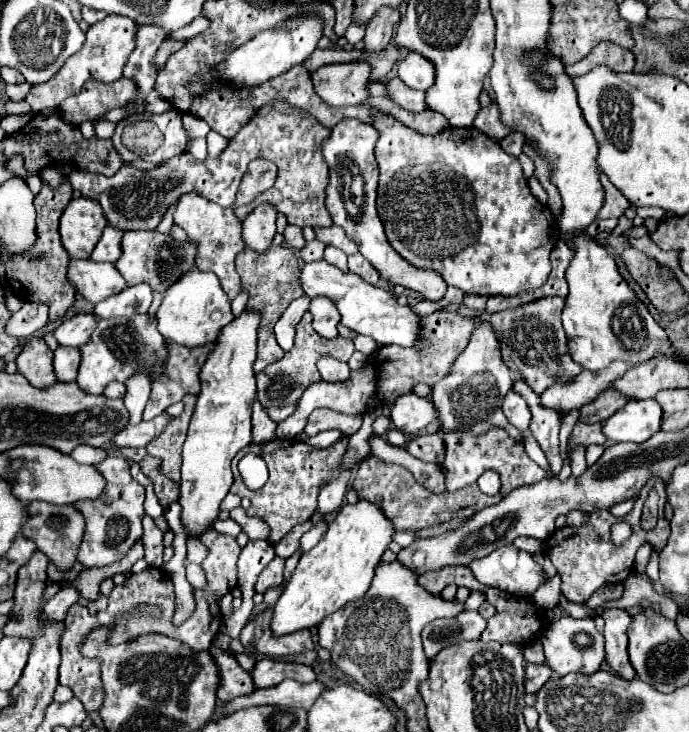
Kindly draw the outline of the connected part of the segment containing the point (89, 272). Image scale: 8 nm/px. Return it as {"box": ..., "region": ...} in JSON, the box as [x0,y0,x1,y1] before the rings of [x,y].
{"box":[68,260,126,304],"region":[[[70,260],[68,280],[92,304],[126,288],[126,280],[114,264],[98,264],[94,260]]]}

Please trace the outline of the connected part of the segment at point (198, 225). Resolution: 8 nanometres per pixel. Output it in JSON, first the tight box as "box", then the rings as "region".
{"box":[174,194,246,300],"region":[[[184,194],[178,202],[176,212],[174,212],[174,222],[186,230],[188,238],[198,242],[196,266],[202,272],[216,274],[224,292],[228,294],[228,298],[234,300],[234,296],[240,292],[240,276],[238,276],[236,266],[234,266],[234,258],[236,258],[234,254],[242,252],[246,248],[244,238],[242,238],[242,222],[236,218],[234,210],[212,204],[200,194]]]}

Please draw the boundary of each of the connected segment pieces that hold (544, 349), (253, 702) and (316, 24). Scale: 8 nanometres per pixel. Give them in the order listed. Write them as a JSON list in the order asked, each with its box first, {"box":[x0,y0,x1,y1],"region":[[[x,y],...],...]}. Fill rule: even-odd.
[{"box":[476,298,582,394],"region":[[[542,298],[542,300],[536,300],[536,302],[530,302],[530,304],[524,304],[524,306],[520,306],[520,308],[510,308],[510,310],[502,310],[502,312],[496,312],[496,314],[488,314],[488,312],[482,312],[480,316],[476,316],[476,318],[480,318],[480,320],[488,320],[488,322],[492,322],[492,326],[494,326],[494,330],[496,330],[496,336],[498,336],[498,340],[500,340],[500,344],[502,344],[502,360],[504,360],[504,364],[516,374],[516,376],[520,376],[520,378],[524,378],[528,384],[530,384],[530,388],[536,392],[536,394],[540,394],[540,392],[544,392],[544,388],[550,388],[552,384],[556,384],[556,382],[564,382],[564,380],[572,380],[572,376],[576,376],[576,374],[580,374],[582,372],[582,368],[580,368],[580,364],[576,364],[572,358],[570,358],[570,352],[568,352],[568,346],[566,346],[566,336],[564,336],[564,328],[562,328],[562,322],[560,322],[560,314],[562,314],[562,306],[564,306],[564,298]]]},{"box":[226,680,326,712],"region":[[[284,680],[278,686],[272,688],[262,688],[254,690],[250,696],[240,696],[232,702],[226,704],[228,712],[234,712],[238,708],[248,708],[248,706],[262,706],[262,704],[272,704],[272,706],[290,706],[290,708],[310,708],[316,698],[326,690],[322,682],[310,682],[310,684],[300,684],[296,680]]]},{"box":[218,12,324,86],"region":[[[318,12],[292,16],[292,18],[284,20],[282,24],[278,24],[276,28],[268,28],[268,30],[256,34],[244,46],[236,48],[224,60],[224,64],[218,66],[218,70],[220,70],[218,78],[228,80],[228,82],[232,80],[232,84],[236,84],[236,86],[242,86],[242,84],[258,86],[264,80],[270,80],[272,76],[278,76],[296,64],[302,64],[316,50],[316,44],[322,38],[322,34],[324,34],[324,26],[322,26],[322,18]]]}]

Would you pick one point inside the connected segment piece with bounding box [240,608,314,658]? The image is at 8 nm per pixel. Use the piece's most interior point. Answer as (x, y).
(256, 636)

